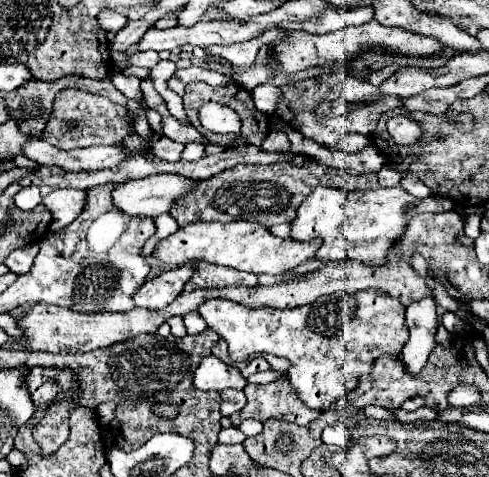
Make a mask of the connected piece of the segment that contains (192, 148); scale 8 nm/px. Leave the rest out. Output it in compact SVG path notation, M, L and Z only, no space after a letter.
M190 142L188 144L185 144L184 152L182 152L181 158L187 161L195 161L203 157L204 154L204 145Z

